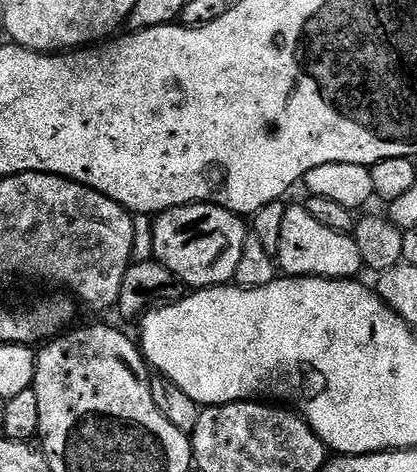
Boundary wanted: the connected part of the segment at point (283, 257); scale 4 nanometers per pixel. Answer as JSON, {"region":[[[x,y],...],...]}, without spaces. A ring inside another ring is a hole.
{"region":[[[302,203],[292,206],[278,225],[276,264],[287,277],[327,277],[337,281],[357,278],[358,272],[364,269],[360,247],[356,247],[353,236],[324,227],[317,219],[312,219],[312,215],[308,215]]]}

